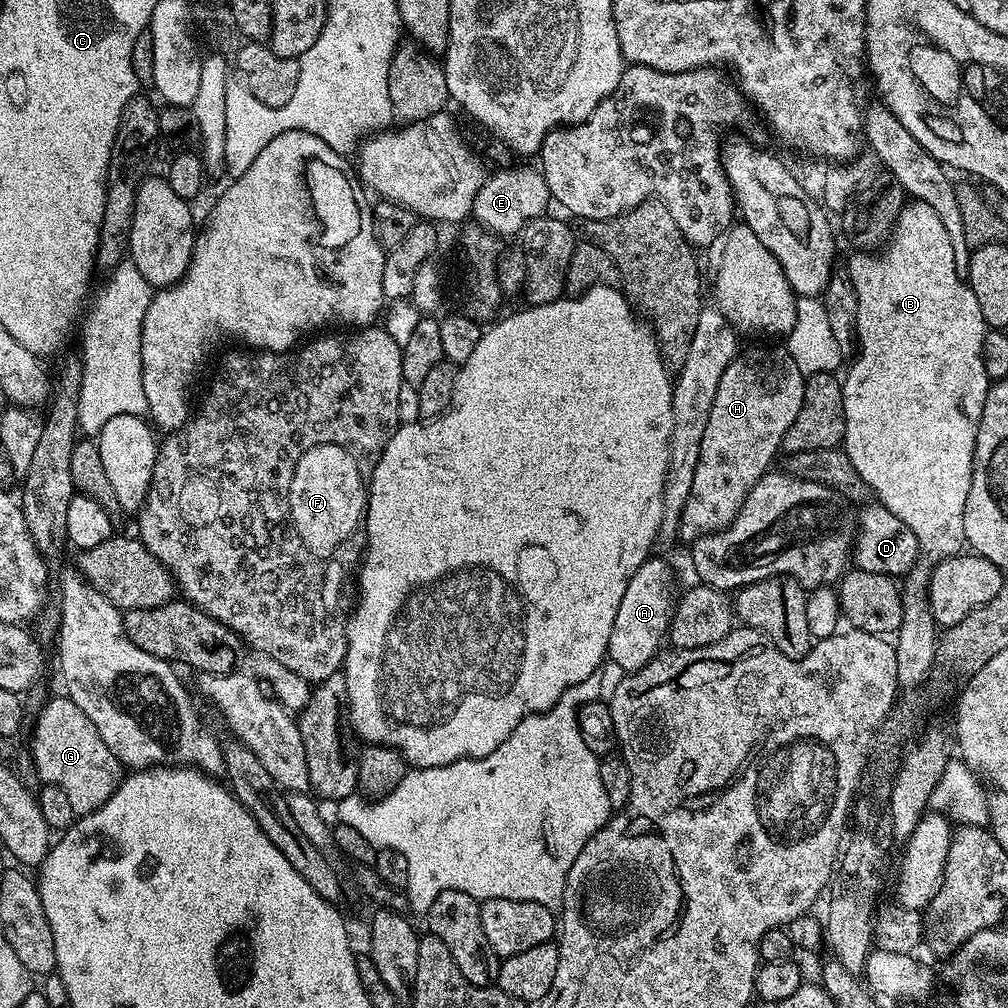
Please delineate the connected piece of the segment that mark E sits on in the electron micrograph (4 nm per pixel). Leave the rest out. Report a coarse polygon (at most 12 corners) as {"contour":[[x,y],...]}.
{"contour":[[504,168],[485,177],[473,219],[519,235],[552,200],[543,173]]}

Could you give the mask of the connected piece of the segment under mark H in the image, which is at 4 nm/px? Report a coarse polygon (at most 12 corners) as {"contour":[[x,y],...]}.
{"contour":[[787,347],[726,366],[679,539],[731,524],[802,410]]}

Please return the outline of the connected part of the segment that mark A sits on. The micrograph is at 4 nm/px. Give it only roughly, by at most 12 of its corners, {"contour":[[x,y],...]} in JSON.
{"contour":[[650,556],[619,602],[607,643],[625,673],[648,664],[675,601],[669,566]]}

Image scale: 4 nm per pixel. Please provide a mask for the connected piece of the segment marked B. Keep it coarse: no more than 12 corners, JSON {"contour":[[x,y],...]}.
{"contour":[[909,199],[858,298],[842,449],[933,561],[965,551],[978,298]]}

